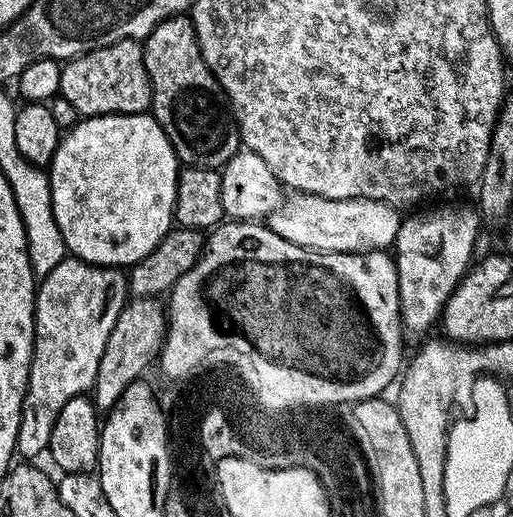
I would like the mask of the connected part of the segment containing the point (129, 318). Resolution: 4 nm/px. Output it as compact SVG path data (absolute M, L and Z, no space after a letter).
M123 307L116 319L116 327L112 327L112 335L108 335L108 343L104 347L104 355L100 355L100 367L96 371L92 400L94 408L99 411L109 411L120 399L126 388L143 376L142 372L150 364L159 360L162 352L163 334L149 333L150 325L142 321L138 313L133 313L130 307Z

